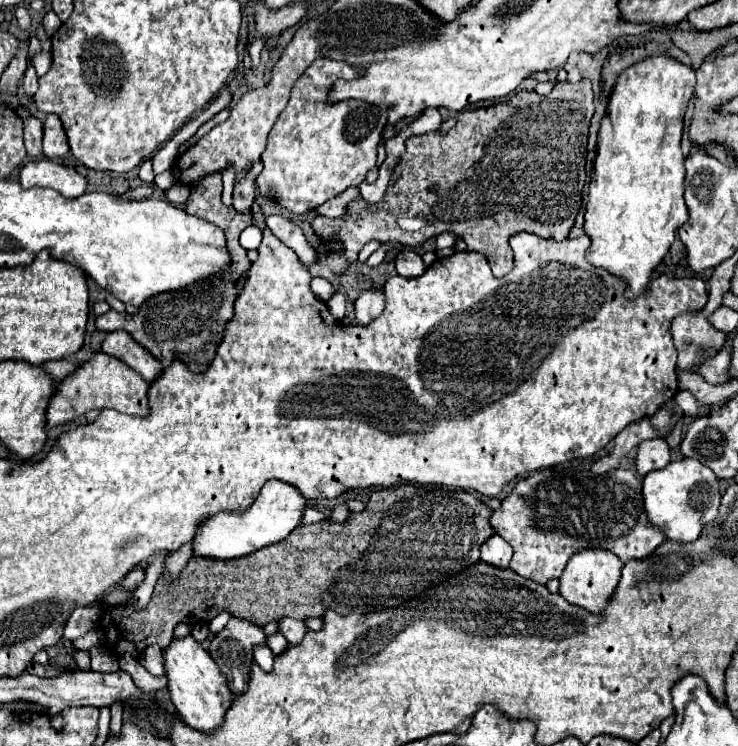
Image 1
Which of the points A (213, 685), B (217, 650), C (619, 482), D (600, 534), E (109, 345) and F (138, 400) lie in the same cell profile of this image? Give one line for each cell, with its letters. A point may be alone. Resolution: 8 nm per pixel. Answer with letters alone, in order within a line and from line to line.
A
B
C D
E
F

